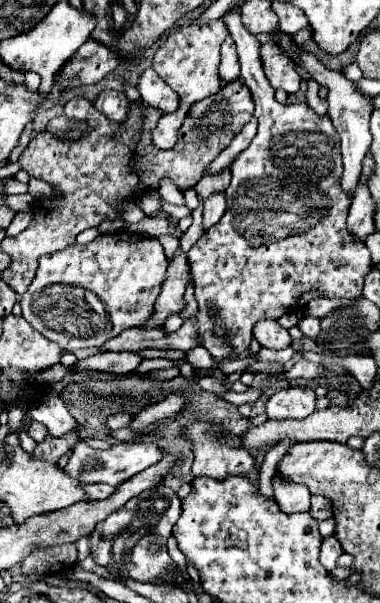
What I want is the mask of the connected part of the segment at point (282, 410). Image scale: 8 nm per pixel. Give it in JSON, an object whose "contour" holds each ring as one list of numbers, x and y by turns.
{"contour":[[310,385,280,389,266,403,270,419,304,419,312,411,316,411,316,393]]}

